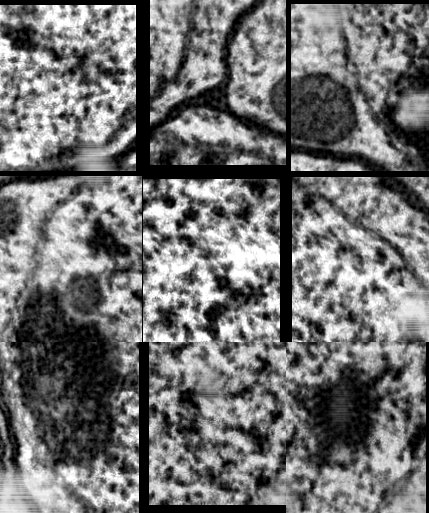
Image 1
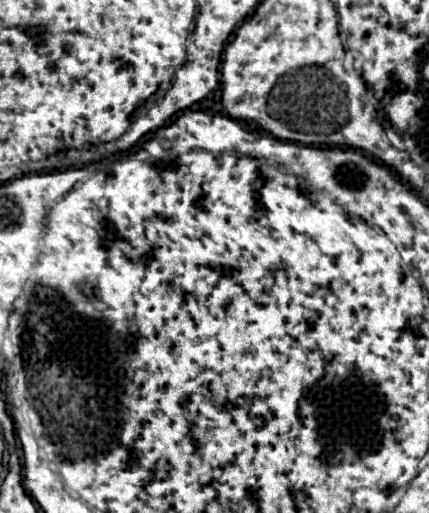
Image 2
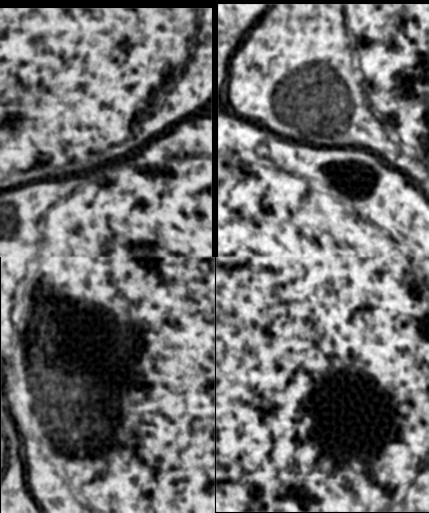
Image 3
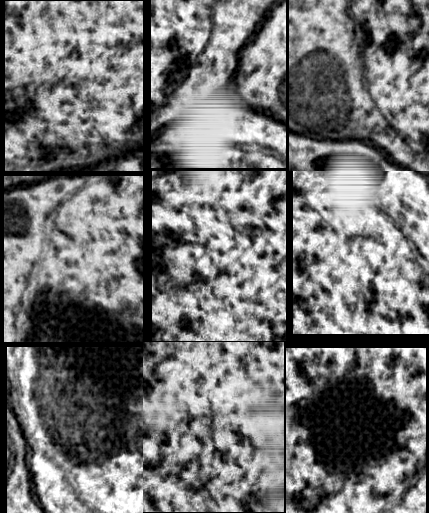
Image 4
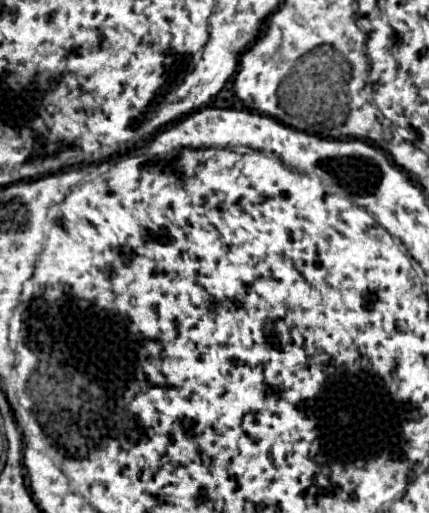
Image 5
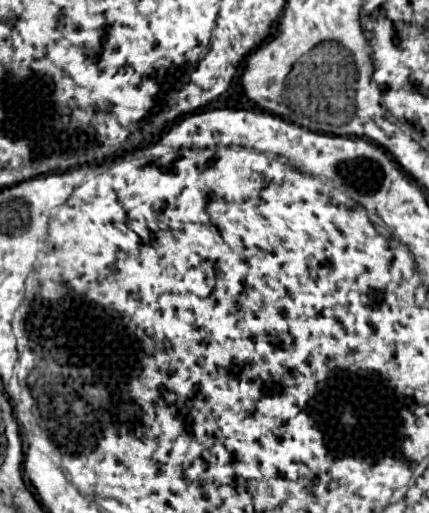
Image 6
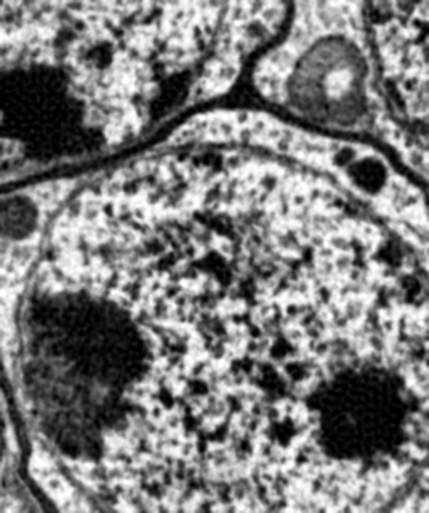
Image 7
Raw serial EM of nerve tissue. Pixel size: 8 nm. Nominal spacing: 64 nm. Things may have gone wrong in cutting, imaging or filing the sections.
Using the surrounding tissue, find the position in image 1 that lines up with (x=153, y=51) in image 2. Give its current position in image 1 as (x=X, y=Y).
(x=159, y=44)

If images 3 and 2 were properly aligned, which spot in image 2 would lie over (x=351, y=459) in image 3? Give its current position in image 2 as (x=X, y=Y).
(x=350, y=460)

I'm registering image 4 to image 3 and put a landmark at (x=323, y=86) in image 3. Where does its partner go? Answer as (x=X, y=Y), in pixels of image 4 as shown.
(x=322, y=81)

